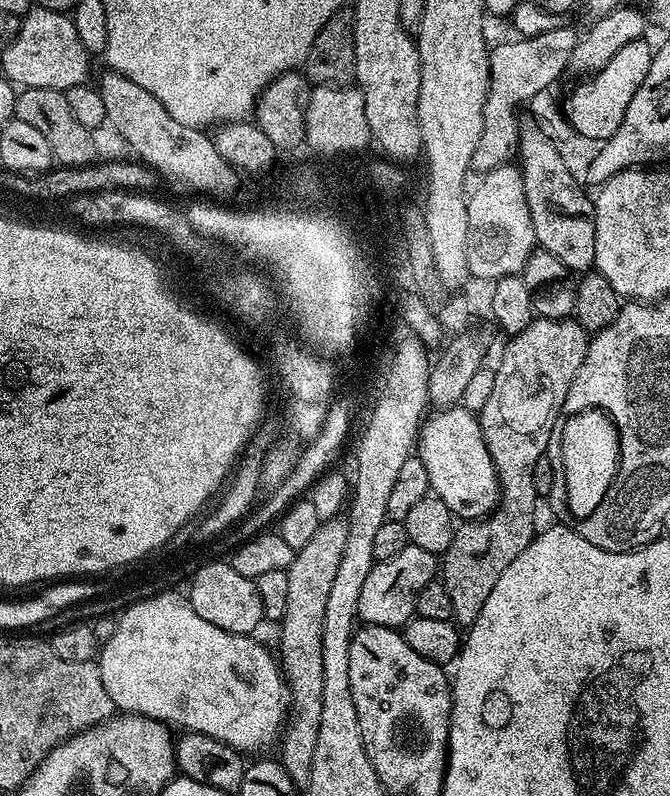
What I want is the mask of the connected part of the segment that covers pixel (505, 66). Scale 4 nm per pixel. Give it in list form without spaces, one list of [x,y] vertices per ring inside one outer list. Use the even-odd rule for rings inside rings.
[[[554,26],[544,34],[518,38],[512,42],[504,42],[489,51],[489,82],[486,105],[483,107],[482,137],[475,147],[471,158],[470,170],[483,176],[485,173],[504,163],[509,163],[519,151],[519,117],[515,109],[527,103],[540,90],[551,89],[554,82],[567,71],[570,56],[579,40],[579,31],[570,26]]]

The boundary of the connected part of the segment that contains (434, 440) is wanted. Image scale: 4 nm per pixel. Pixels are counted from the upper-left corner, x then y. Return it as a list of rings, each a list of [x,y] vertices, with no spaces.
[[[444,406],[420,425],[418,457],[425,464],[431,491],[461,521],[482,520],[500,503],[500,479],[484,441],[477,413],[465,406]]]

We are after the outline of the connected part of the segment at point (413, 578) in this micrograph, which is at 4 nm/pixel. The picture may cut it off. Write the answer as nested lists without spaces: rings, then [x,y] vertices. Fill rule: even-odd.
[[[408,544],[394,558],[376,560],[366,583],[362,586],[362,598],[358,598],[357,617],[364,624],[377,624],[399,629],[413,619],[416,611],[416,596],[438,576],[438,556],[418,546]]]

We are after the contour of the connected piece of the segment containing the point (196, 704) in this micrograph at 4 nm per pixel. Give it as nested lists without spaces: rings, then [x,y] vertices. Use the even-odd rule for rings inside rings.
[[[176,590],[138,600],[119,613],[117,629],[98,653],[102,686],[106,686],[113,705],[124,714],[149,716],[180,730],[218,738],[242,754],[260,754],[263,748],[271,744],[273,747],[285,727],[288,711],[284,673],[273,649],[271,652],[259,644],[255,635],[239,636],[218,630],[206,618],[194,614],[194,606]]]

